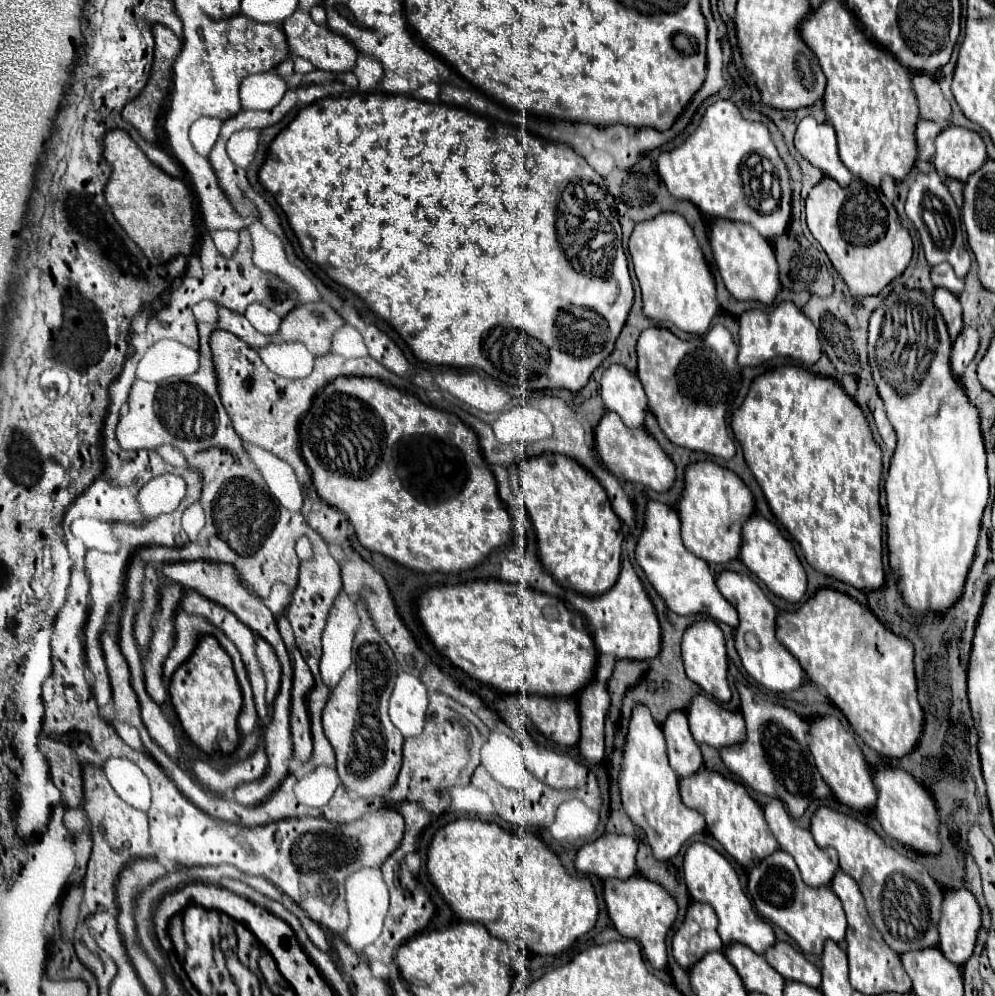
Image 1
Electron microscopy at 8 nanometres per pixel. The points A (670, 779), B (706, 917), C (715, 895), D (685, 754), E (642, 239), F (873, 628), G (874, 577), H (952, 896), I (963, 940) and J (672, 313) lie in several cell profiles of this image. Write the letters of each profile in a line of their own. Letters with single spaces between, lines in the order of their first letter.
A
B
C
D
E J
F
G
H I

